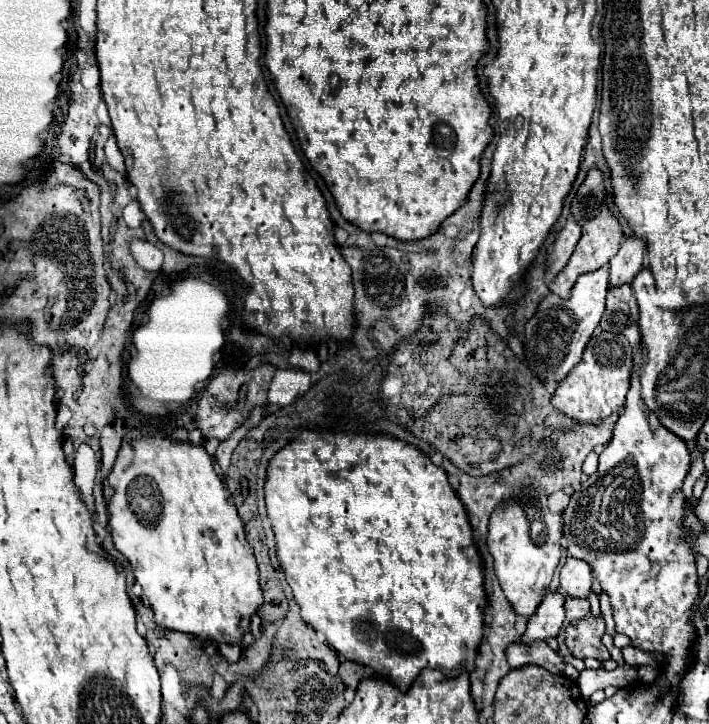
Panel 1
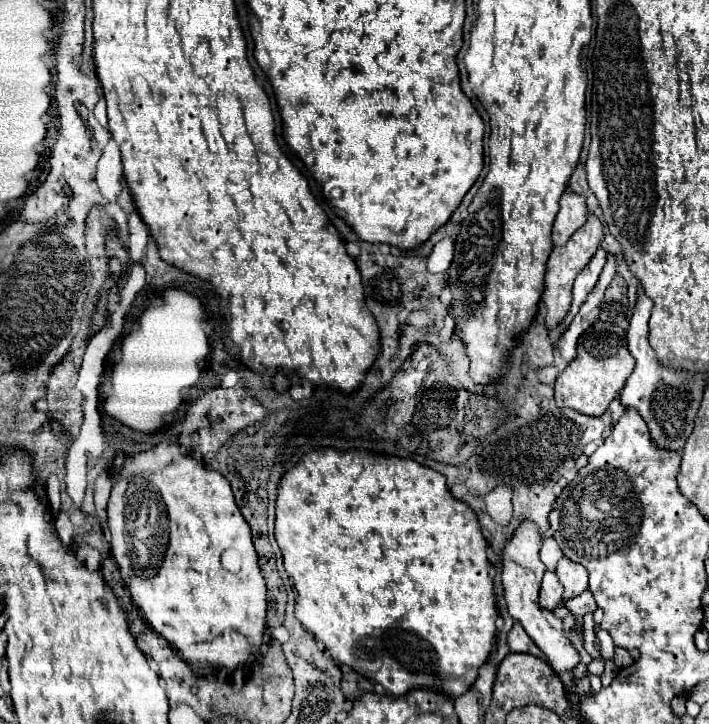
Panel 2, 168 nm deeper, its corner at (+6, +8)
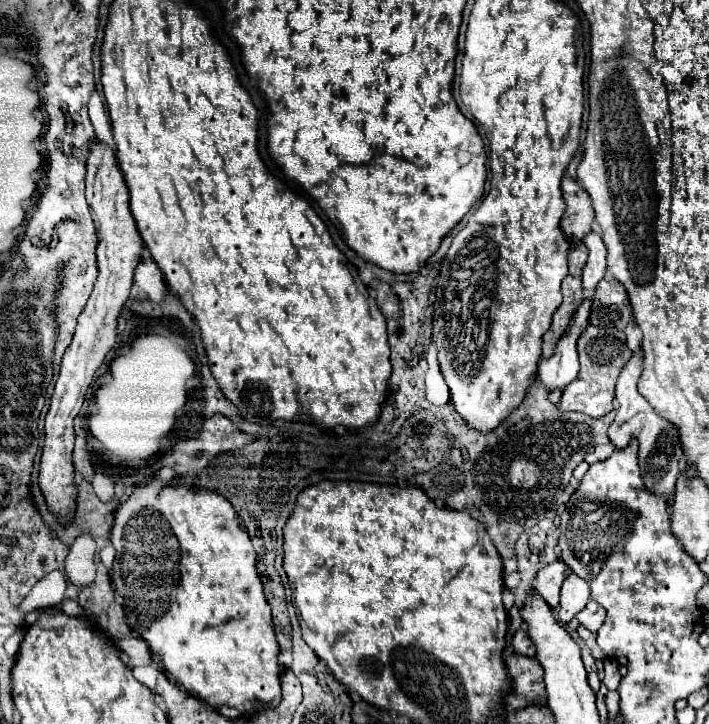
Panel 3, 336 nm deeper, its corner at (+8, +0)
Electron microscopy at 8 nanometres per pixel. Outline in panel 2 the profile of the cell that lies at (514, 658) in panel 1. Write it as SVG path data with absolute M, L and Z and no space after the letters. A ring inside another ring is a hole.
M515 622L515 626L509 630L507 634L507 646L511 652L527 652L533 656L539 656L541 660L547 660L545 654L535 646L535 642L527 636L527 632L523 630L523 626L519 622Z

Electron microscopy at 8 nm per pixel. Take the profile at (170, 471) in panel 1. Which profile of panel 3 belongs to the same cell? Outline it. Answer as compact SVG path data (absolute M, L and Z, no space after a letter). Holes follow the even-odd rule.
M151 482L147 486L135 488L133 494L129 496L127 502L123 502L115 514L115 524L111 530L111 542L117 550L115 562L113 562L113 582L117 594L123 598L123 610L129 620L129 626L149 644L149 648L159 654L163 660L165 672L181 684L191 696L199 698L201 702L207 702L211 708L221 708L221 706L233 706L233 708L251 708L251 702L259 702L257 706L261 708L271 708L281 702L281 666L277 662L279 656L279 642L275 638L273 630L273 620L271 620L271 610L263 594L263 584L255 568L255 550L251 546L251 540L241 528L241 520L229 500L217 492L207 492L207 490L187 490L187 488L163 488L161 482Z

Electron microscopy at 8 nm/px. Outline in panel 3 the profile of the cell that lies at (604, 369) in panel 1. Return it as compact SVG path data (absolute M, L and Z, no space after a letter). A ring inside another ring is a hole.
M587 326L583 334L577 340L577 352L579 352L579 376L563 390L559 410L575 410L583 412L587 416L605 416L613 410L613 398L615 398L615 384L619 378L621 368L629 358L633 356L627 348L625 334L617 328L599 328L599 326Z

